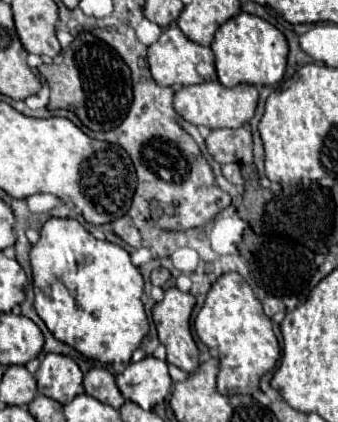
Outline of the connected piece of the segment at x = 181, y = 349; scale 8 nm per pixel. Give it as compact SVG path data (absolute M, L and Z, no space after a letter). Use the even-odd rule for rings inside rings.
M168 288L162 302L152 310L158 338L166 346L168 362L184 372L198 368L198 346L190 332L190 314L194 310L194 296L184 294L178 288Z

